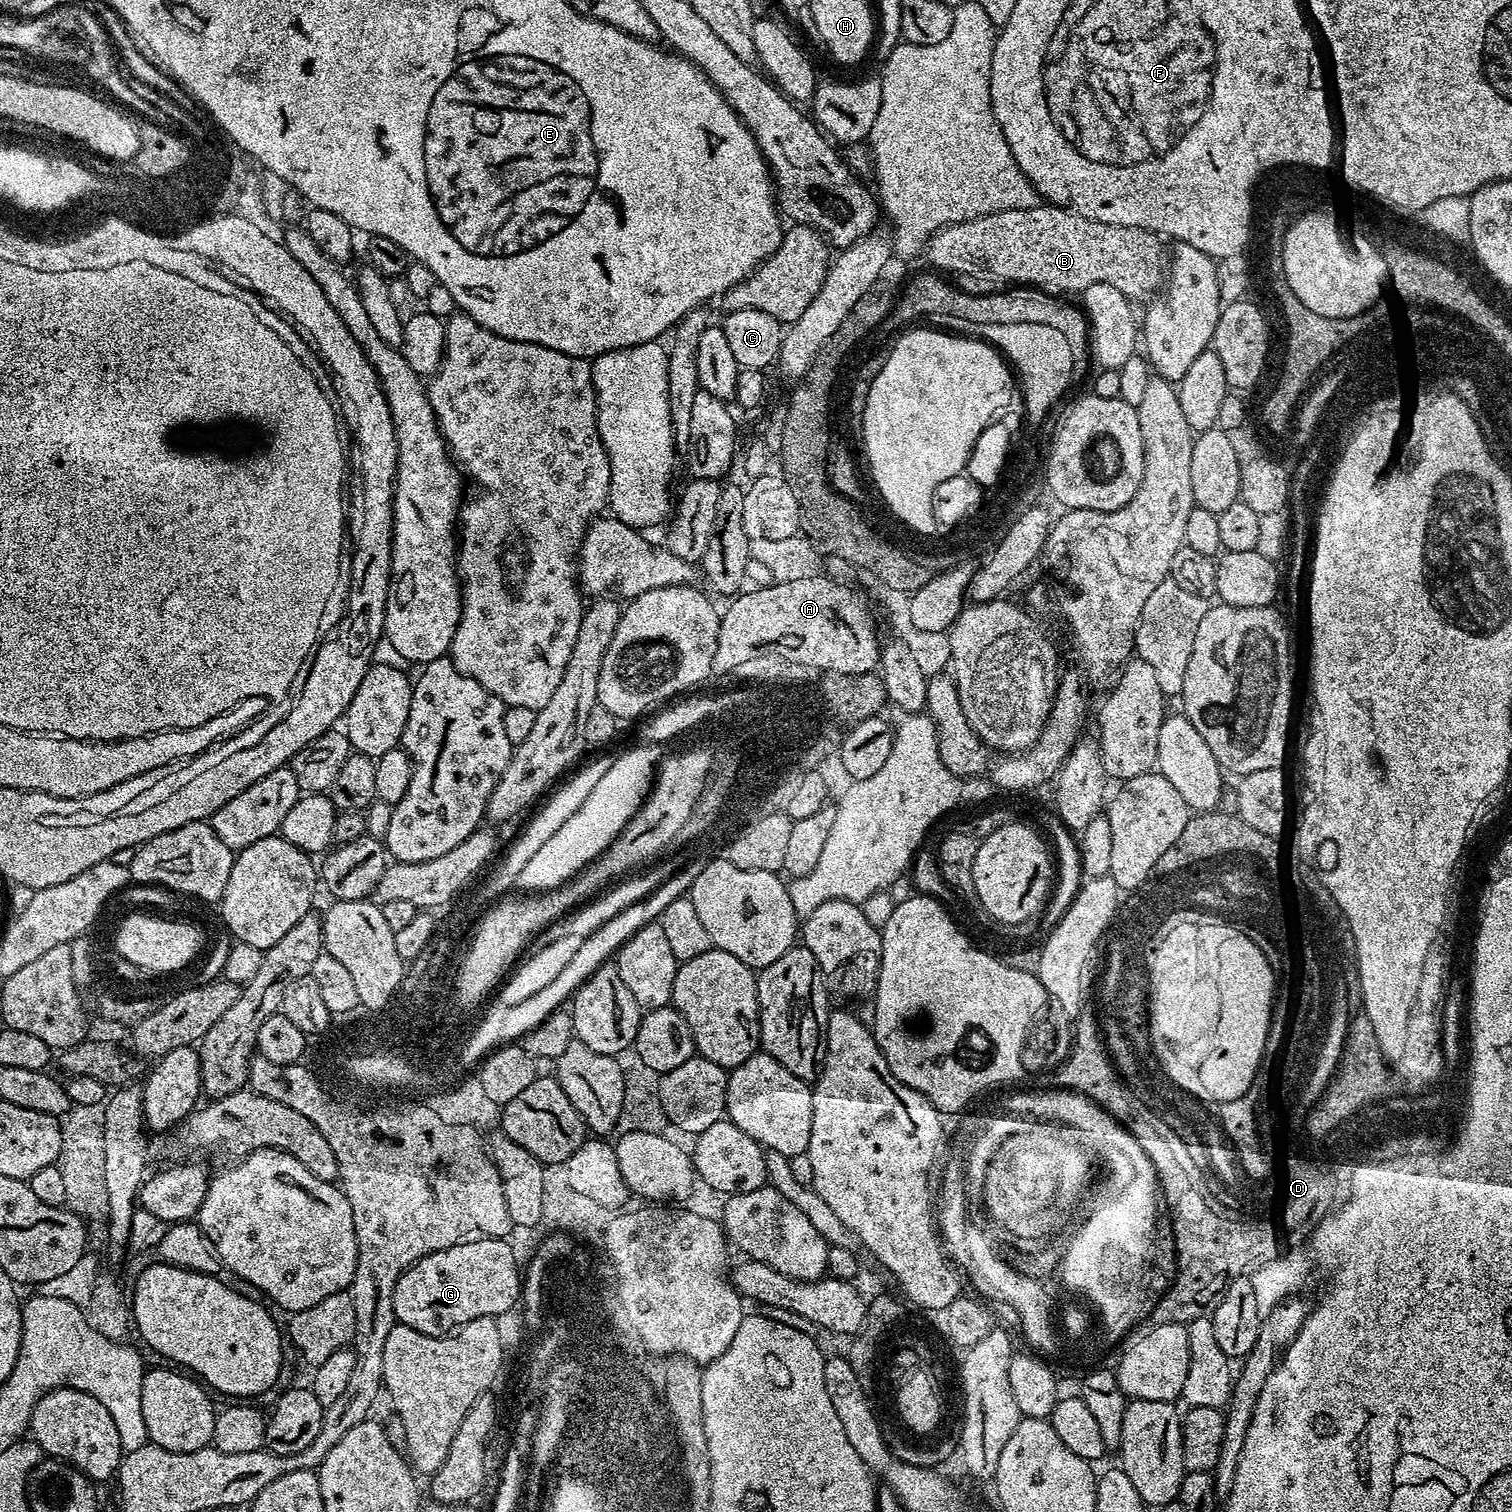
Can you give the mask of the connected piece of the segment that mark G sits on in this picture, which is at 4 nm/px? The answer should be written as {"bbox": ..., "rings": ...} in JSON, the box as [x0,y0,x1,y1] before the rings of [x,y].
{"bbox":[394,1238,522,1336],"rings":[[[473,1238],[463,1244],[455,1244],[446,1250],[424,1256],[412,1264],[398,1278],[394,1286],[394,1314],[397,1321],[427,1336],[443,1336],[453,1331],[452,1324],[463,1326],[483,1316],[498,1317],[503,1312],[511,1313],[516,1303],[522,1300],[522,1268],[504,1238]]]}

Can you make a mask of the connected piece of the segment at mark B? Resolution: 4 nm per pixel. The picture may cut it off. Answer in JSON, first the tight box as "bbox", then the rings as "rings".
{"bbox":[926,202,1166,302],"rings":[[[1042,202],[1030,210],[1002,210],[970,222],[939,228],[928,237],[926,252],[928,250],[928,260],[933,264],[931,267],[944,274],[986,274],[997,282],[1005,280],[1008,286],[1031,286],[1061,298],[1071,297],[1071,292],[1082,294],[1086,286],[1106,282],[1106,286],[1114,286],[1114,290],[1121,292],[1128,301],[1137,302],[1147,301],[1153,295],[1151,292],[1156,287],[1159,289],[1165,279],[1166,252],[1164,256],[1164,248],[1160,244],[1163,244],[1161,237],[1154,232],[1094,222],[1066,208]]]}

